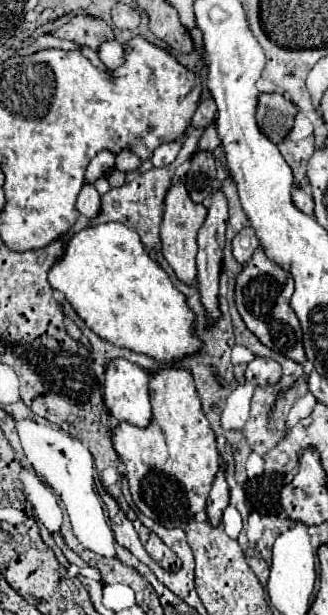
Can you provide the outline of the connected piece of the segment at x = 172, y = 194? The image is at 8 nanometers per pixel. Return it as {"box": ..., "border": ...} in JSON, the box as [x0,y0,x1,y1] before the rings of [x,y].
{"box":[161,177,207,283],"border":[[[179,177],[165,195],[165,215],[161,223],[161,243],[163,243],[163,255],[167,263],[175,269],[177,277],[183,283],[193,283],[195,273],[195,253],[197,253],[197,241],[195,233],[199,231],[199,225],[203,225],[203,217],[207,215],[207,209],[201,203],[191,201],[187,189],[185,189],[185,177]]]}

